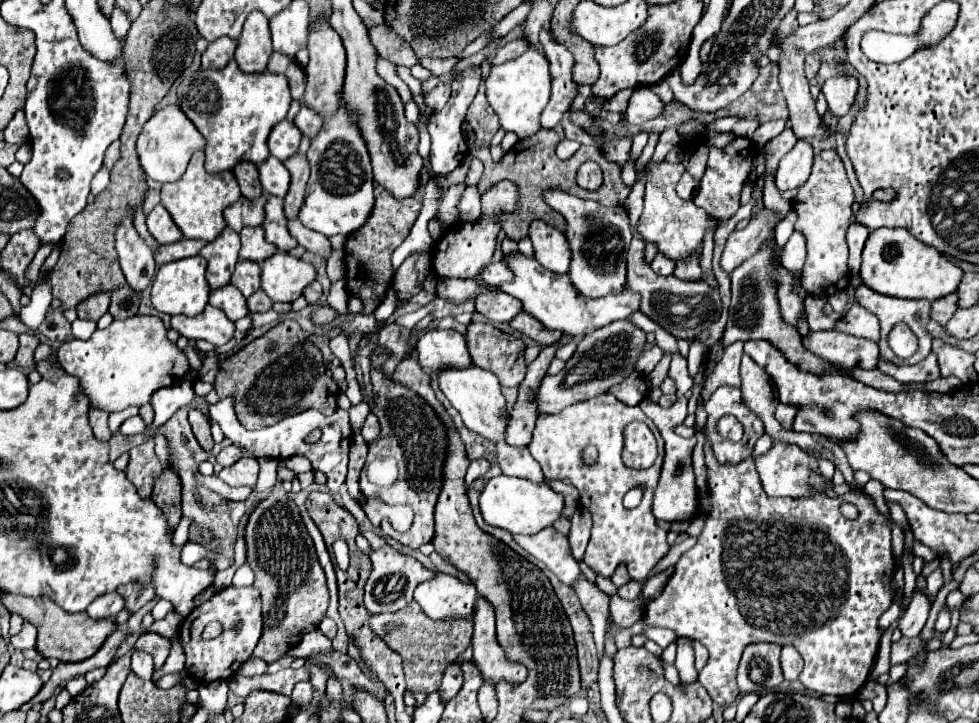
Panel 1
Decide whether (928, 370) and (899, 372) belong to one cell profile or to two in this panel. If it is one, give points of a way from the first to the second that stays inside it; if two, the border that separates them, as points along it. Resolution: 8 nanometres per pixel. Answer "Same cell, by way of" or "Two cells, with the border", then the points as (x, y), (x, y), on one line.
Same cell, by way of (913, 371)

